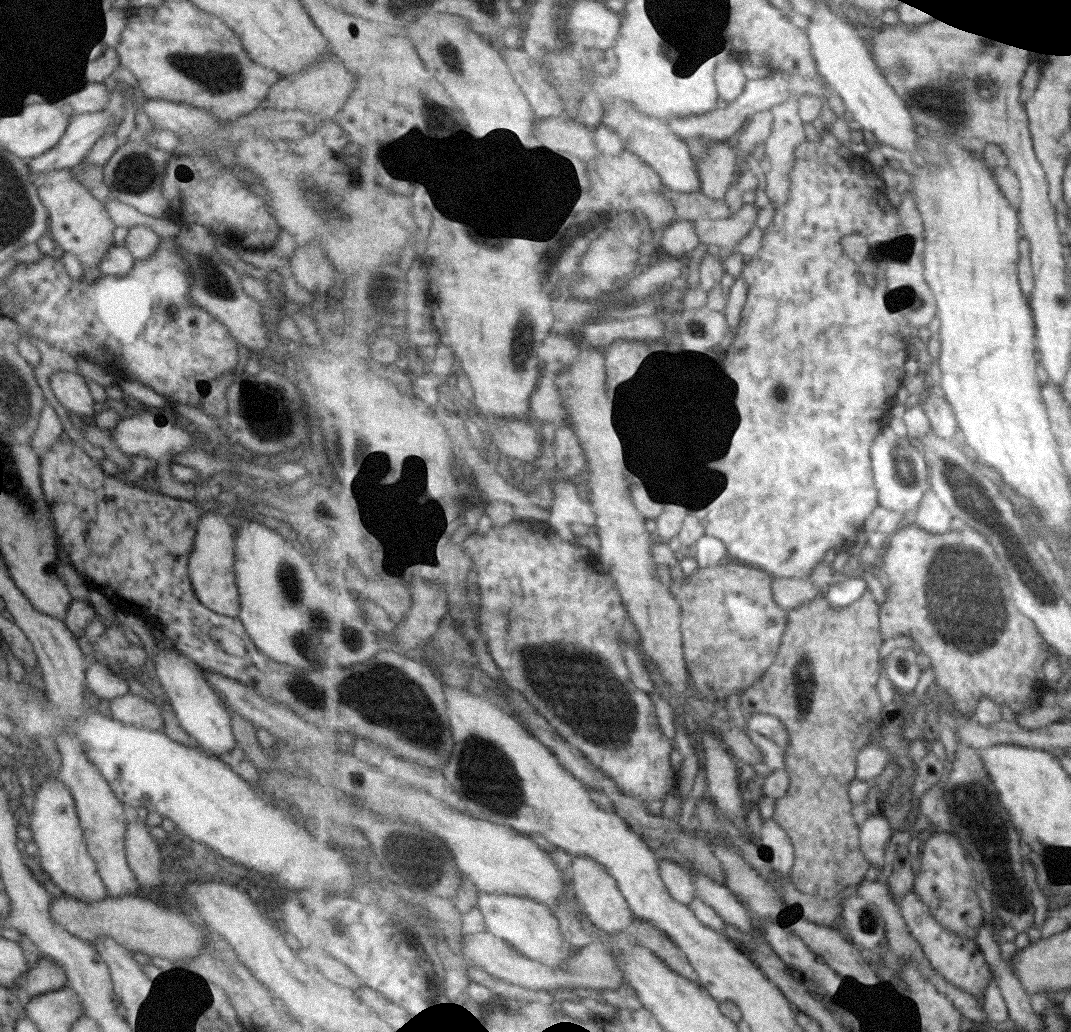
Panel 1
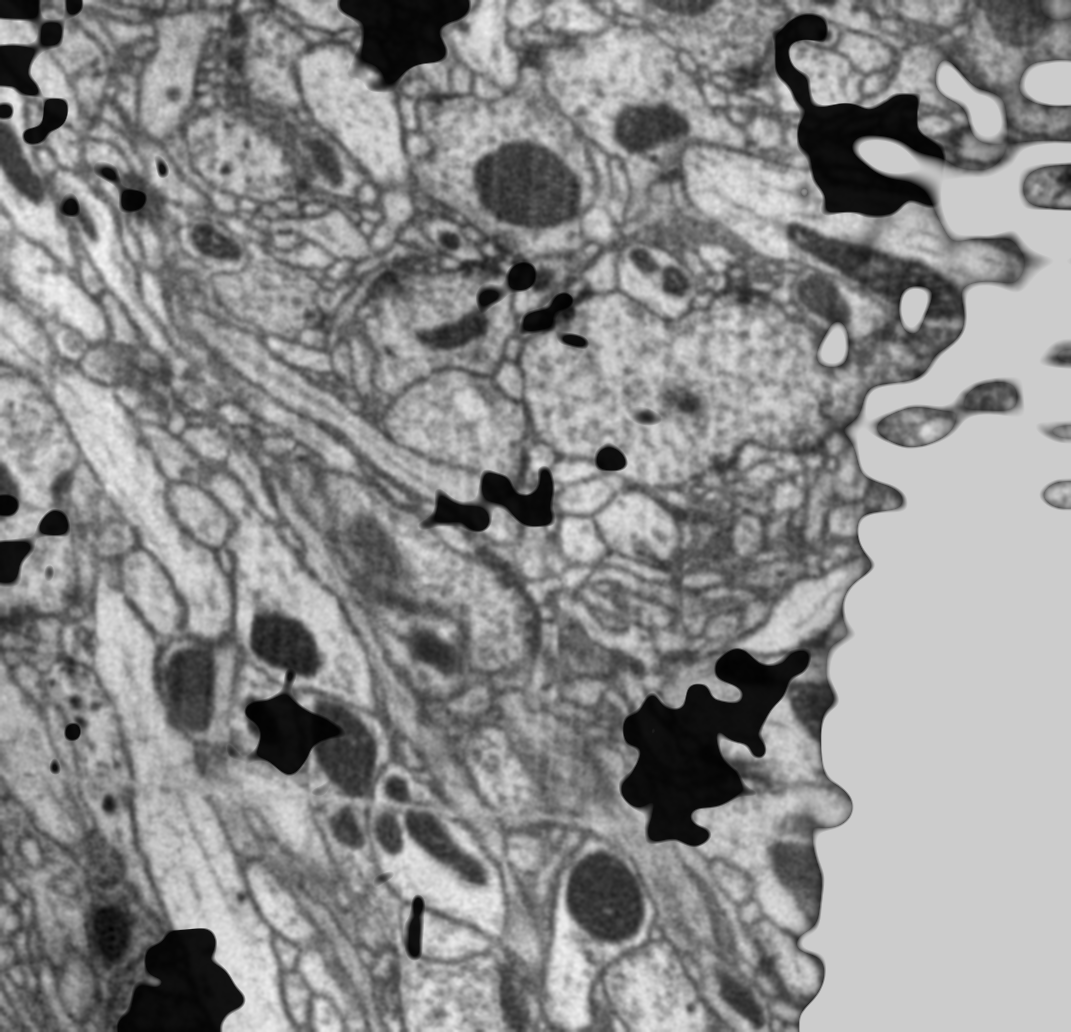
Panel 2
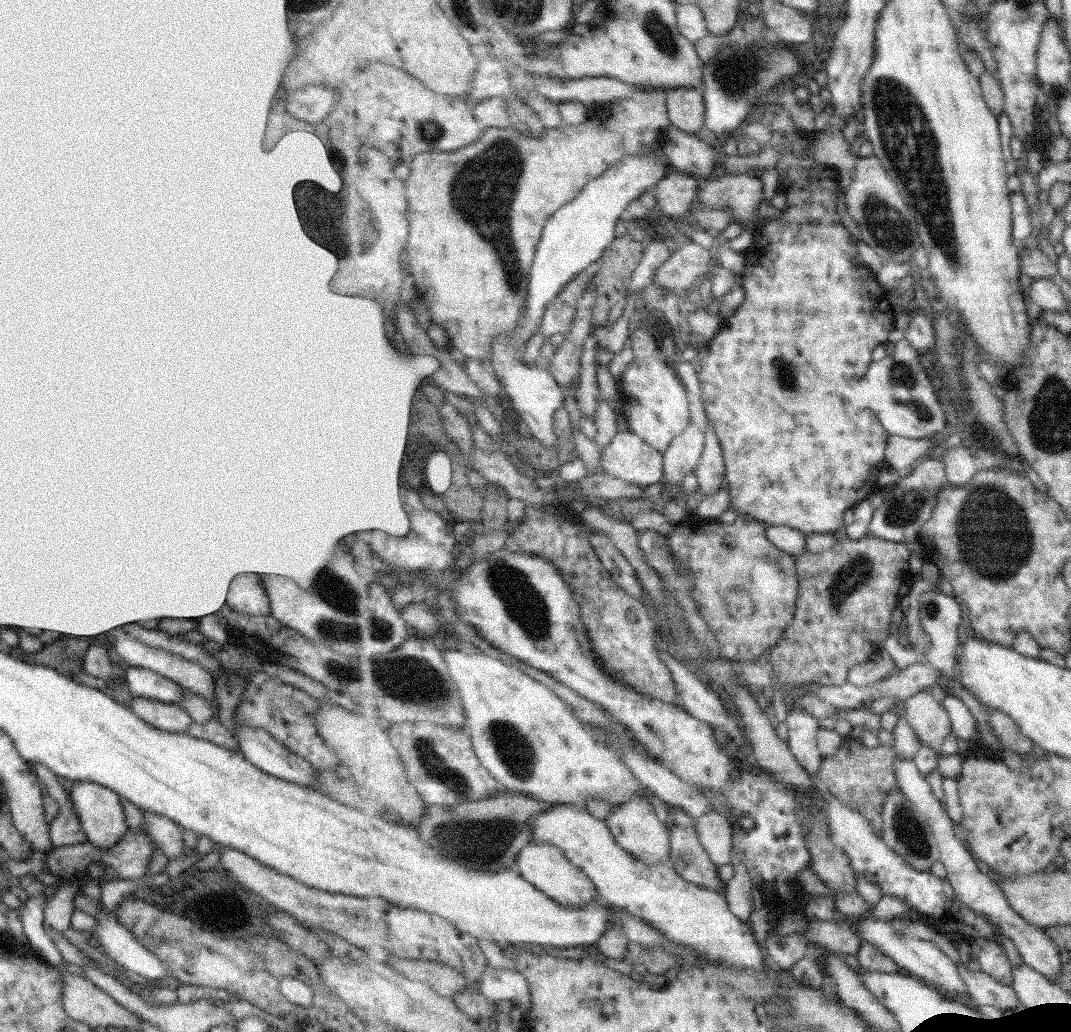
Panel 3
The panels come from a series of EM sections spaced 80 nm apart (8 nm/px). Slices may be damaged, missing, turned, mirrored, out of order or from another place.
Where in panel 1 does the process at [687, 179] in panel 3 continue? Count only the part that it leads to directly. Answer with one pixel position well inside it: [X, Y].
[681, 237]

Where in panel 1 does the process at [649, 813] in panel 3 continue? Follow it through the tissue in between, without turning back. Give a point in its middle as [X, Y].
[598, 893]

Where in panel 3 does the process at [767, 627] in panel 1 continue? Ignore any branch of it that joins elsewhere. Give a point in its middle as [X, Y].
[721, 557]

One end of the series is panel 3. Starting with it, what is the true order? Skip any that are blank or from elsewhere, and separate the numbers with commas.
3, 2, 1

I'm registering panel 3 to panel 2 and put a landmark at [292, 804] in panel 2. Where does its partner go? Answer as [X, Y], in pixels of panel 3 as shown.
[360, 734]

